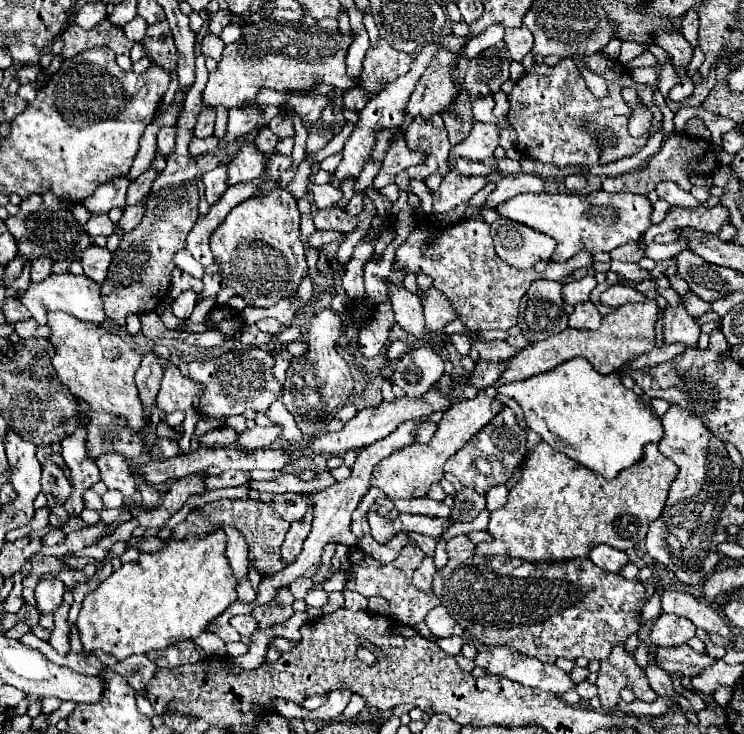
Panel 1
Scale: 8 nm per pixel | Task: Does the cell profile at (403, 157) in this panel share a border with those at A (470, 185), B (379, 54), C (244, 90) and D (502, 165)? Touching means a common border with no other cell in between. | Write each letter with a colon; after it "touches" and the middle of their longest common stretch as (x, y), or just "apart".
A: apart
B: apart
C: apart
D: apart

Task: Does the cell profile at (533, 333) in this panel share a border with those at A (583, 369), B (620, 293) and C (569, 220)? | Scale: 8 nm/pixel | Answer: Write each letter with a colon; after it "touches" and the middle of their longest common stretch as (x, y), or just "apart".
A: apart
B: apart
C: apart

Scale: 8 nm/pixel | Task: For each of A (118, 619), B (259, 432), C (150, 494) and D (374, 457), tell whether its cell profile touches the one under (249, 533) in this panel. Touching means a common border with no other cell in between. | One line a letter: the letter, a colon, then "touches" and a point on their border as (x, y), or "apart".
A: touches (182, 538)
B: apart
C: apart
D: touches (277, 572)

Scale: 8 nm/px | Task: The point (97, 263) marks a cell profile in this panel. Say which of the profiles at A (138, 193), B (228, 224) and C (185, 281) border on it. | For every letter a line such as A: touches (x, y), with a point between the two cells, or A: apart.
A: apart
B: apart
C: apart

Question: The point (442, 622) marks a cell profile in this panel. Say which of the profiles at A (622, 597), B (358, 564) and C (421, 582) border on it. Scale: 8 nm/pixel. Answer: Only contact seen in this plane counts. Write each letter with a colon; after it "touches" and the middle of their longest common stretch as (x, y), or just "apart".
A: touches (453, 618)
B: touches (430, 610)
C: apart

